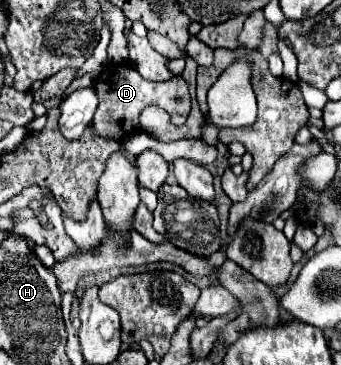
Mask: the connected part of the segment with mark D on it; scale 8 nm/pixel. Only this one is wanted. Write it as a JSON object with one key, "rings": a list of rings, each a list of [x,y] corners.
{"rings":[[[130,63],[106,65],[106,71],[100,73],[94,89],[98,93],[100,105],[96,109],[92,123],[100,135],[118,137],[118,129],[122,129],[124,133],[138,131],[138,115],[148,105],[156,105],[168,111],[174,125],[182,125],[190,113],[190,91],[182,77],[172,77],[168,81],[150,83],[150,81],[144,81]]]}

